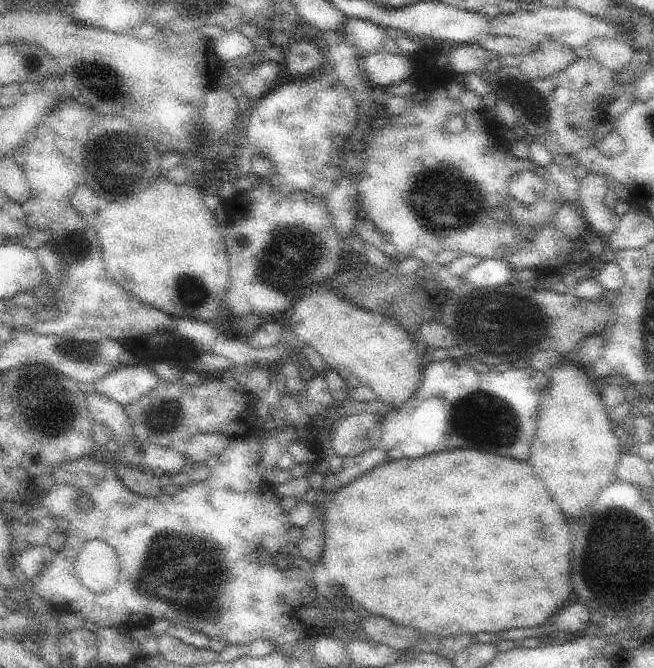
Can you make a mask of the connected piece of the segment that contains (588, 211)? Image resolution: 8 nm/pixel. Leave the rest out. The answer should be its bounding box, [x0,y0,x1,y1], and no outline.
[579,172,621,240]

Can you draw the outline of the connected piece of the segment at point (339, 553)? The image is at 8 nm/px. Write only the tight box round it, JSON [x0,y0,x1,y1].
[321,448,573,636]

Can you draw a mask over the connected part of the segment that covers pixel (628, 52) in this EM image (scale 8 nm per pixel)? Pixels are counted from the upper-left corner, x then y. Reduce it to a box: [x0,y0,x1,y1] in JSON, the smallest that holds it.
[587,40,633,74]

